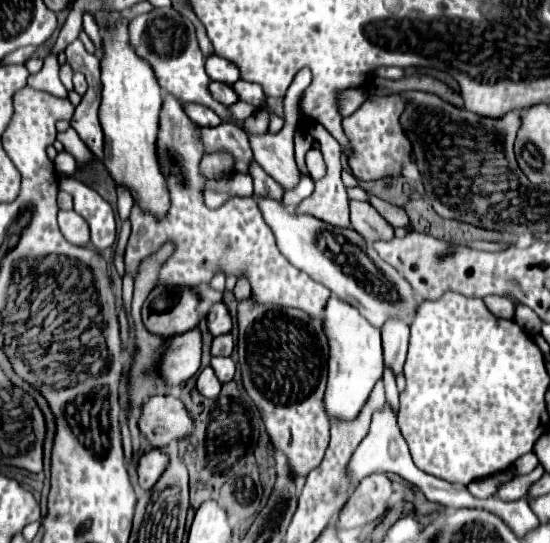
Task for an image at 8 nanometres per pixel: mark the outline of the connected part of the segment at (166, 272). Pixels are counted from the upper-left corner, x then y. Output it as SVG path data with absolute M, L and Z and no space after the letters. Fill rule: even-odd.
M166 94L160 110L156 158L170 192L170 210L164 216L156 216L148 210L142 210L138 204L132 206L132 234L124 256L126 272L136 276L140 260L148 254L154 254L166 240L172 240L176 244L176 252L162 268L158 282L198 286L202 282L210 282L216 270L236 276L246 272L252 284L252 294L258 302L278 302L282 306L300 308L312 316L320 316L320 310L324 310L330 298L330 290L292 266L280 254L274 242L274 234L260 218L260 210L252 198L232 196L214 210L204 204L206 176L200 172L202 156L204 144L200 138L200 126L188 118L180 98Z

